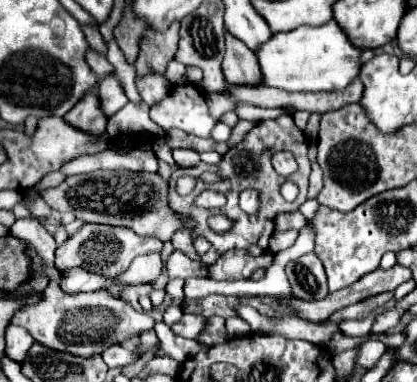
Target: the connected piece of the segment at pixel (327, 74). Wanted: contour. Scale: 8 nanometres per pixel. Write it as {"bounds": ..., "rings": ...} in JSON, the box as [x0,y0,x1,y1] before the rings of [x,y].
{"bounds":[255,20,361,92],"rings":[[[331,20],[323,26],[301,26],[301,28],[291,30],[291,32],[273,34],[269,38],[269,42],[263,42],[259,46],[255,56],[257,56],[257,62],[261,66],[263,84],[279,88],[279,90],[289,90],[289,92],[321,92],[325,88],[341,90],[359,76],[359,68],[361,68],[361,64],[359,64],[361,50],[355,48],[347,40],[347,36],[343,34],[343,30],[337,26],[335,20]]]}

